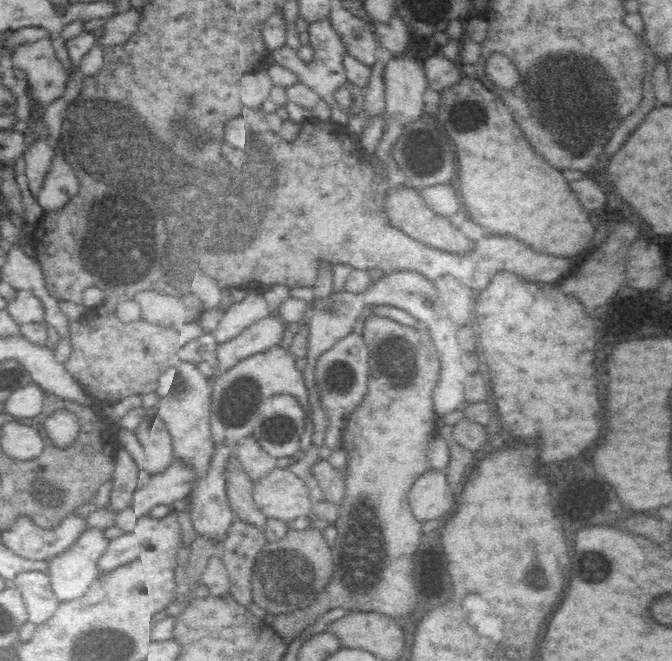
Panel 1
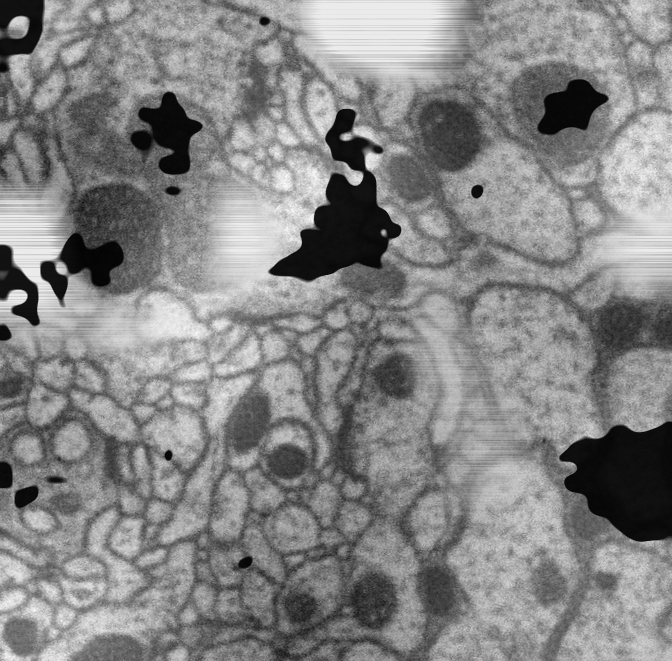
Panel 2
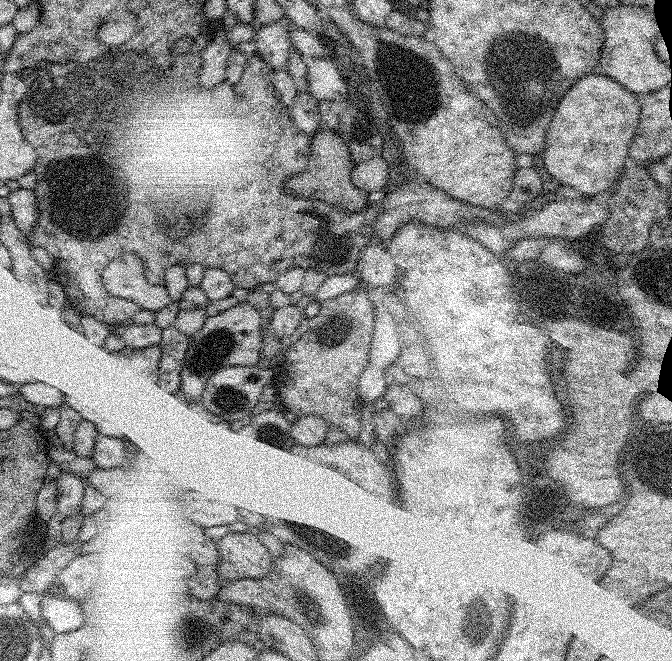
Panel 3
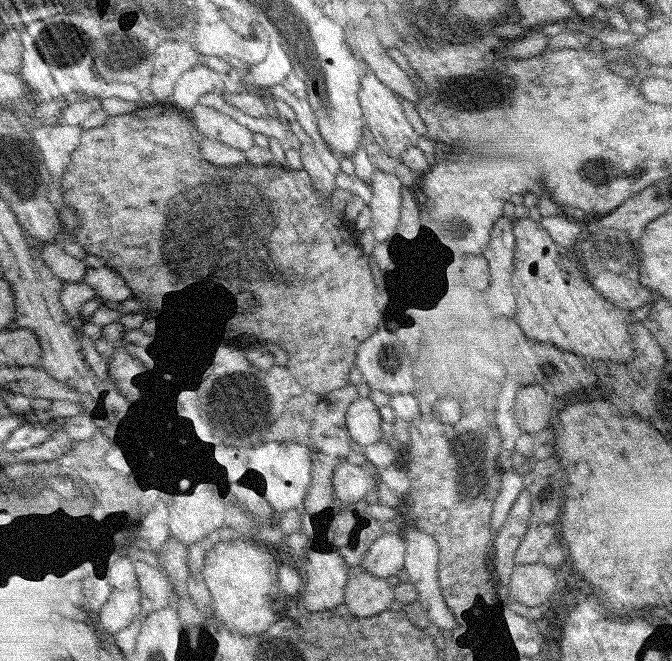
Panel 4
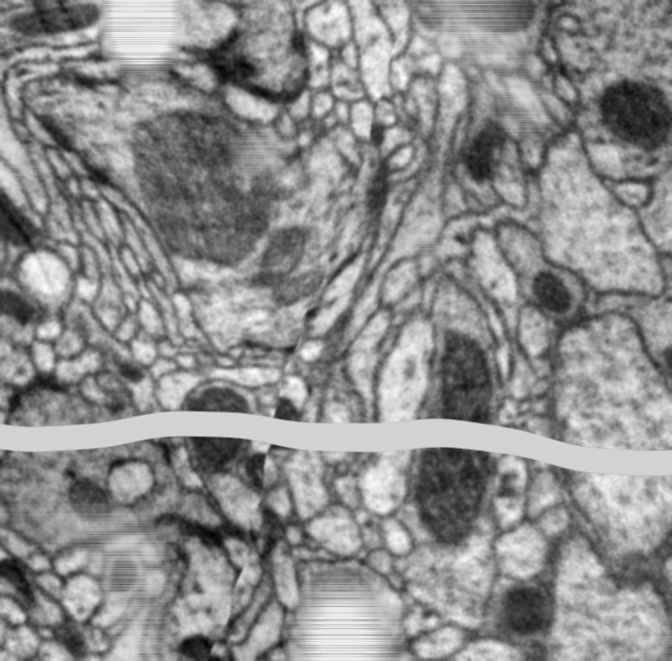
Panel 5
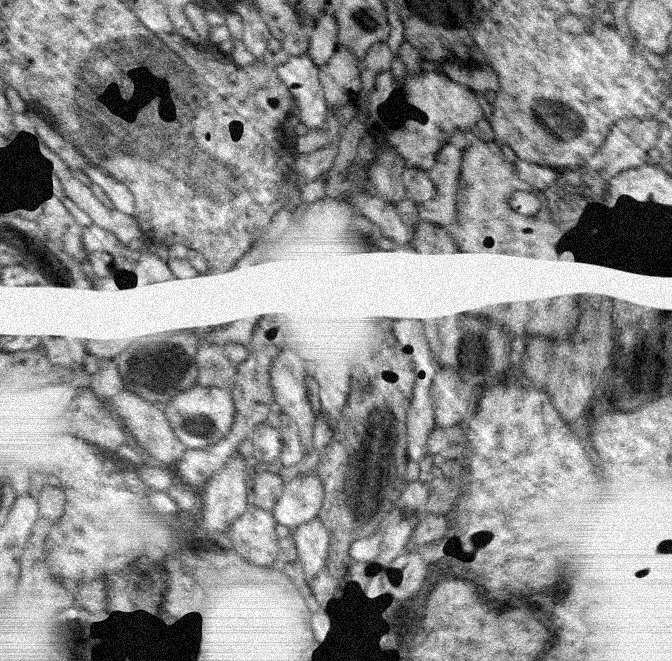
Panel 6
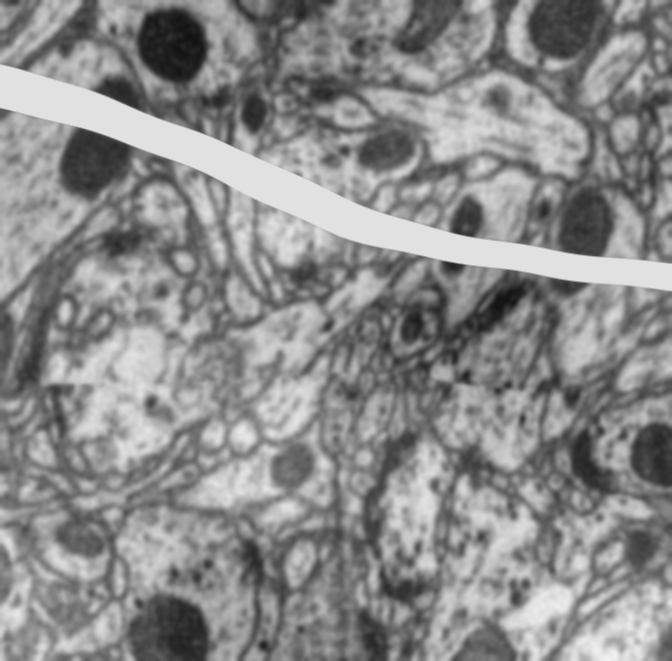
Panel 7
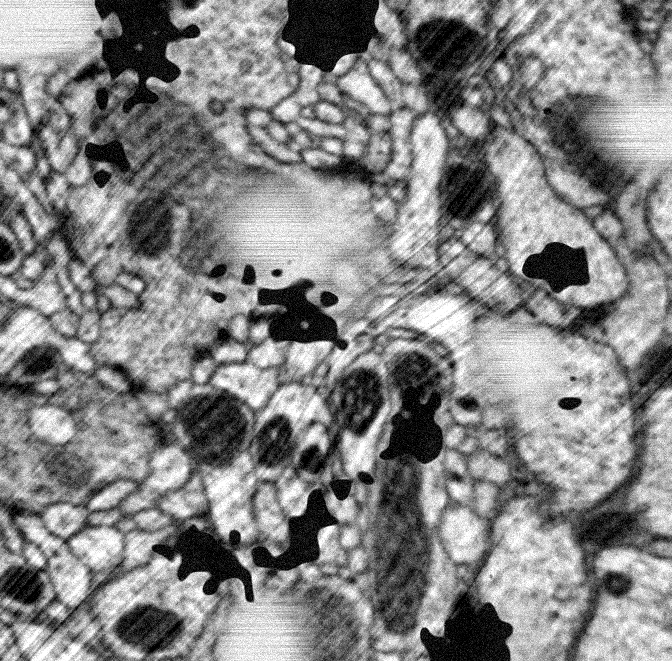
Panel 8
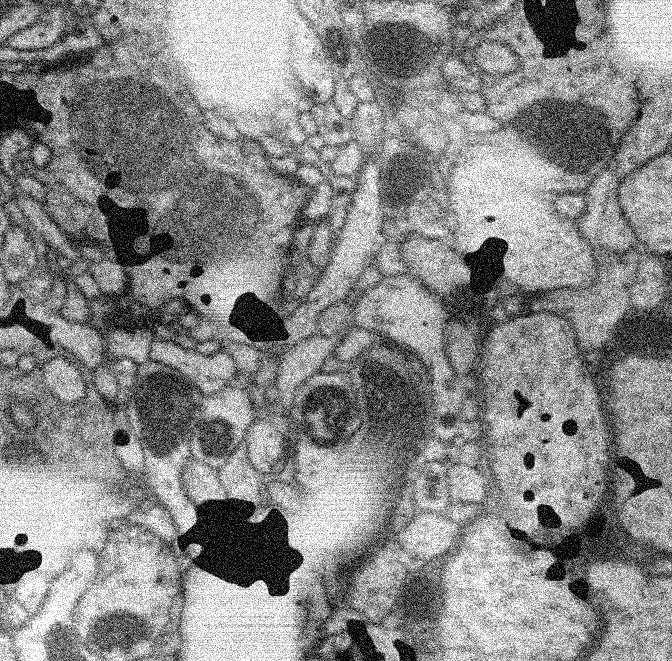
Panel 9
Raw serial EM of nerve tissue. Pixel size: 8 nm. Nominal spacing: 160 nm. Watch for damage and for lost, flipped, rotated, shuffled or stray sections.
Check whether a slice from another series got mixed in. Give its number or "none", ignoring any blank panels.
7

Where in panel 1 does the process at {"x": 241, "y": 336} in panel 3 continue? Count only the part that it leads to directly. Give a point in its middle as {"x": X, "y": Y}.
{"x": 236, "y": 395}

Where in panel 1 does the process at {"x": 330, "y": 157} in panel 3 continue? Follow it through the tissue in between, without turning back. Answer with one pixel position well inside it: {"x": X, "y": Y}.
{"x": 405, "y": 208}

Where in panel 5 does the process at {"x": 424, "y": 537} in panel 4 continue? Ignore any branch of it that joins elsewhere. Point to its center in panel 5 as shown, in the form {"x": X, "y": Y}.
{"x": 397, "y": 541}

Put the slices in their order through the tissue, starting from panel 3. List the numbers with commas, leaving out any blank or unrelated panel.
3, 2, 1, 8, 9, 5, 6, 4

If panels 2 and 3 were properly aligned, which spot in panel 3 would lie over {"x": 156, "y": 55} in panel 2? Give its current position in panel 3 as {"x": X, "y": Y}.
{"x": 101, "y": 28}

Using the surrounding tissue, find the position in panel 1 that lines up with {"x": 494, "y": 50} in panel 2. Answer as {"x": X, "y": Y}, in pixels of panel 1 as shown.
{"x": 512, "y": 27}

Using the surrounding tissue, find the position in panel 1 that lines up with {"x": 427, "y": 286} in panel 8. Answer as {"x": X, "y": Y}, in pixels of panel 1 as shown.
{"x": 389, "y": 258}

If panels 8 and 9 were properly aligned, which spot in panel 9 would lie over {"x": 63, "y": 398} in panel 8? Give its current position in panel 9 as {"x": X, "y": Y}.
{"x": 35, "y": 377}

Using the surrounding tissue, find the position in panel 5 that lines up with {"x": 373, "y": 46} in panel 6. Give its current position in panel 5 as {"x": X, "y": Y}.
{"x": 439, "y": 53}

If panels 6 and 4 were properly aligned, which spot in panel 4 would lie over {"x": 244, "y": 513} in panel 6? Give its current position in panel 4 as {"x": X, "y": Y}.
{"x": 349, "y": 565}

